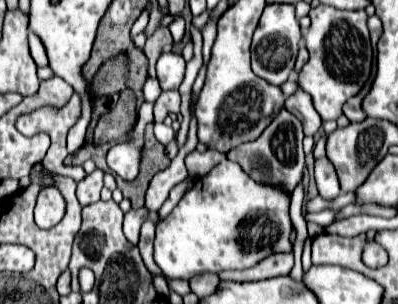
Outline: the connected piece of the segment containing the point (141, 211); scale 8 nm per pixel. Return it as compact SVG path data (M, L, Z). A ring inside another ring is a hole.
M143 206L143 208L137 208L137 210L129 210L129 212L125 214L123 232L125 232L125 236L127 236L127 240L129 240L131 244L137 244L141 224L143 224L145 220L155 220L155 212L147 210L145 206Z

